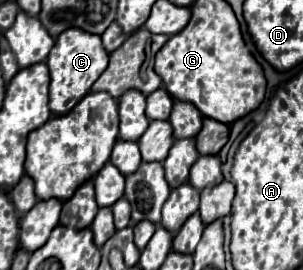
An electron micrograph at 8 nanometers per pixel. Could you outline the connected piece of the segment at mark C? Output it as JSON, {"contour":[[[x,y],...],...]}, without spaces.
{"contour":[[[68,28],[56,38],[46,64],[50,68],[50,110],[54,114],[66,114],[90,92],[92,84],[106,70],[108,52],[102,48],[100,36],[80,28]]]}

